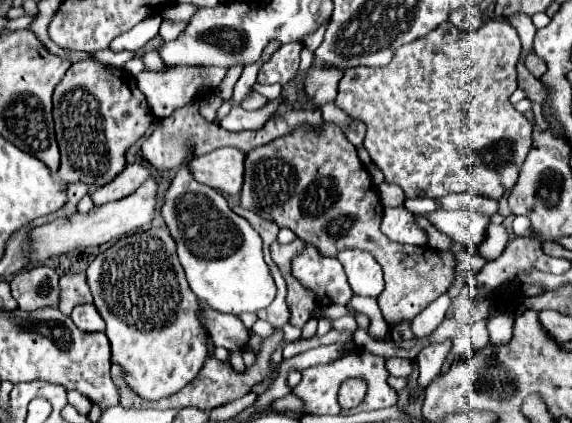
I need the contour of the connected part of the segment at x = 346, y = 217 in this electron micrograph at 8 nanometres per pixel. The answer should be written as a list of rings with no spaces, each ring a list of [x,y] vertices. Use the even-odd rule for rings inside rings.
[[[323,123],[321,131],[313,131],[307,125],[301,125],[291,135],[275,139],[269,145],[257,147],[247,153],[245,161],[245,183],[241,189],[241,207],[259,213],[263,219],[275,221],[279,227],[291,229],[305,243],[315,245],[321,255],[335,257],[345,249],[363,249],[369,251],[377,261],[383,263],[385,288],[377,297],[383,317],[389,325],[401,321],[413,321],[429,303],[433,303],[439,295],[447,293],[455,279],[455,259],[453,253],[447,251],[443,257],[431,247],[417,245],[401,245],[387,239],[379,231],[383,207],[379,209],[379,195],[373,187],[371,175],[365,165],[359,161],[355,147],[345,139],[341,129],[333,123]]]

